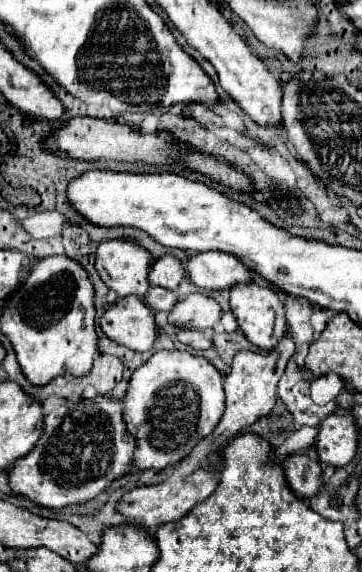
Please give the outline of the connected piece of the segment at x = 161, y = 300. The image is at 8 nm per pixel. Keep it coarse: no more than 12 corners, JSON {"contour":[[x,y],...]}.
{"contour":[[151,287],[145,301],[155,311],[171,311],[177,295]]}

